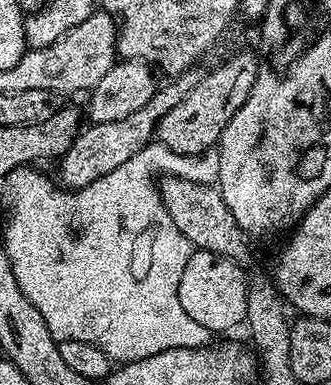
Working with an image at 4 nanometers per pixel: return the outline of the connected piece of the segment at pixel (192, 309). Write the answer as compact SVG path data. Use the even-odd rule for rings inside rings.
M194 250L190 261L185 265L183 276L181 277L181 285L179 286L181 307L185 309L185 313L189 313L189 317L193 317L193 321L197 321L197 325L205 325L205 329L209 333L227 331L230 327L237 326L238 323L240 326L247 318L249 279L246 279L245 275L246 272L228 258L220 257L213 252Z

